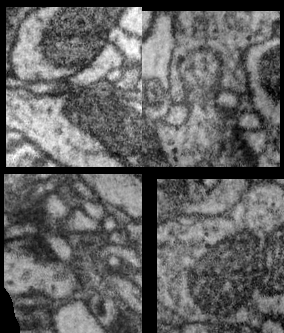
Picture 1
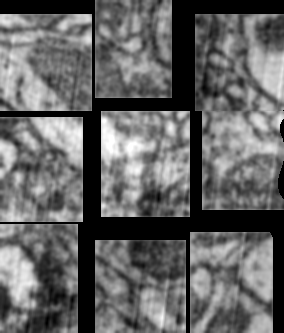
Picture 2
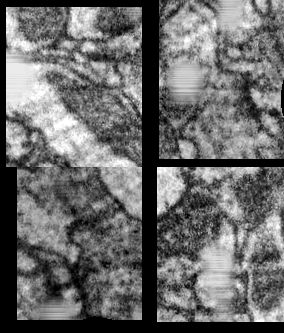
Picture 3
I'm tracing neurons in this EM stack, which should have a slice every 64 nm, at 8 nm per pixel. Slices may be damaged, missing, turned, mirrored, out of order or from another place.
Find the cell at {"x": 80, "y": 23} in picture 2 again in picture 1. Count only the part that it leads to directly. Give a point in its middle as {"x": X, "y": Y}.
{"x": 110, "y": 58}

